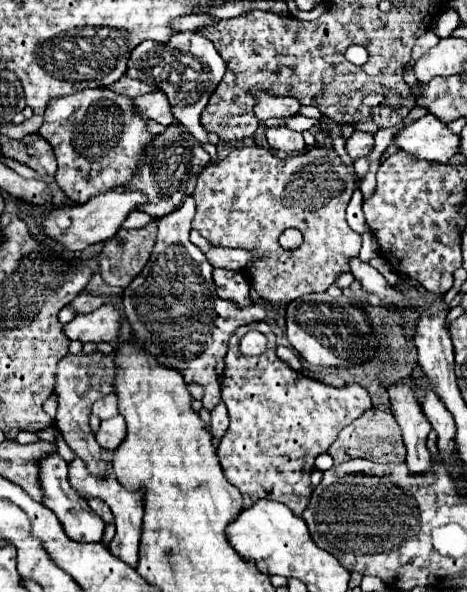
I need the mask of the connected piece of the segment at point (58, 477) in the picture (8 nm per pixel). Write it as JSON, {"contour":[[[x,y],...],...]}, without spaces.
{"contour":[[[55,453],[55,455],[49,455],[47,459],[43,459],[39,469],[41,469],[41,487],[45,491],[43,505],[49,507],[57,515],[67,537],[73,541],[79,541],[79,543],[101,543],[105,521],[93,509],[89,509],[89,505],[79,497],[79,493],[75,493],[75,489],[71,489],[71,483],[67,481],[67,473],[69,473],[67,463]]]}

